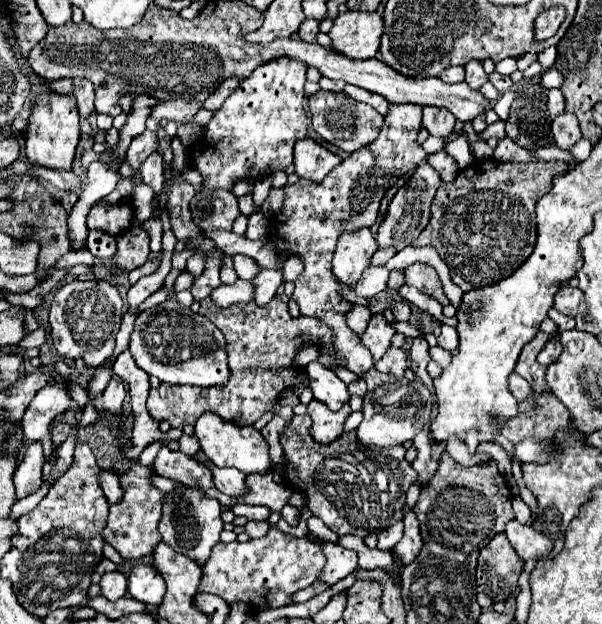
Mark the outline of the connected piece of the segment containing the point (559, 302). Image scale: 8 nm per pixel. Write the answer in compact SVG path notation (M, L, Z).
M566 285L566 287L560 287L560 291L554 295L554 307L568 317L576 317L576 309L582 299L584 299L584 293L578 287Z

